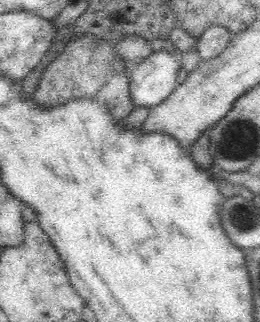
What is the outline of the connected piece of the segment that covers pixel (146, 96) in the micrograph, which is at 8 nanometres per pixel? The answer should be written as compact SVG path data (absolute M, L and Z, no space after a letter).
M164 49L154 51L129 75L129 91L134 106L153 107L160 104L176 88L178 70L182 66L180 52L172 54Z

